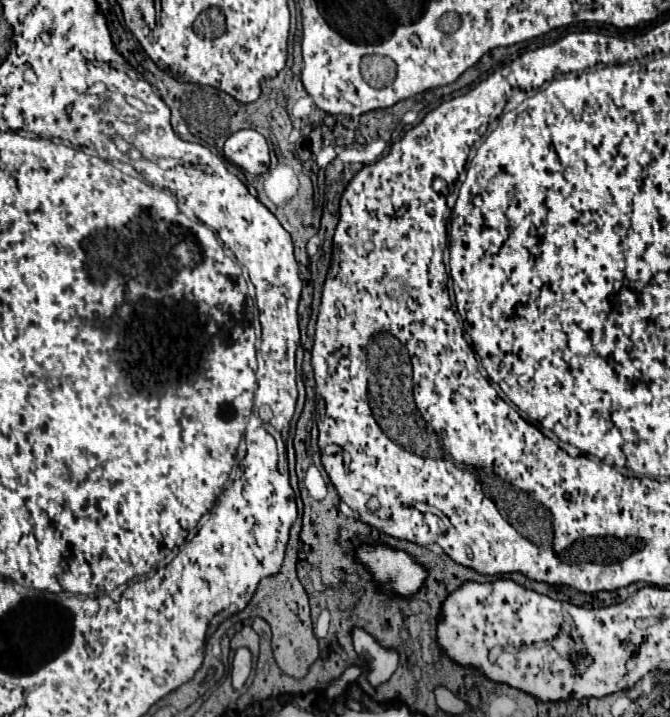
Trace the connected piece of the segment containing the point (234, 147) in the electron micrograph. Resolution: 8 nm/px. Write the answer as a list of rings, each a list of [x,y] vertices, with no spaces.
[[[237,130],[223,146],[225,158],[247,170],[249,174],[265,174],[269,170],[269,146],[257,130]]]

